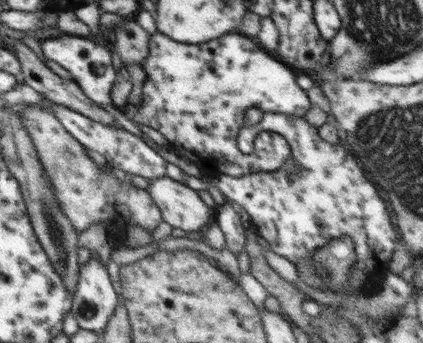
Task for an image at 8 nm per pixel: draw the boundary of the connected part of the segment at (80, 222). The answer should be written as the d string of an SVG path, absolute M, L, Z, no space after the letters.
M26 104L18 107L22 112L24 129L28 131L38 158L54 187L56 202L79 233L115 213L124 216L126 225L136 224L151 231L163 221L161 210L146 189L126 186L114 174L104 174L105 170L95 156L66 131L47 107Z

